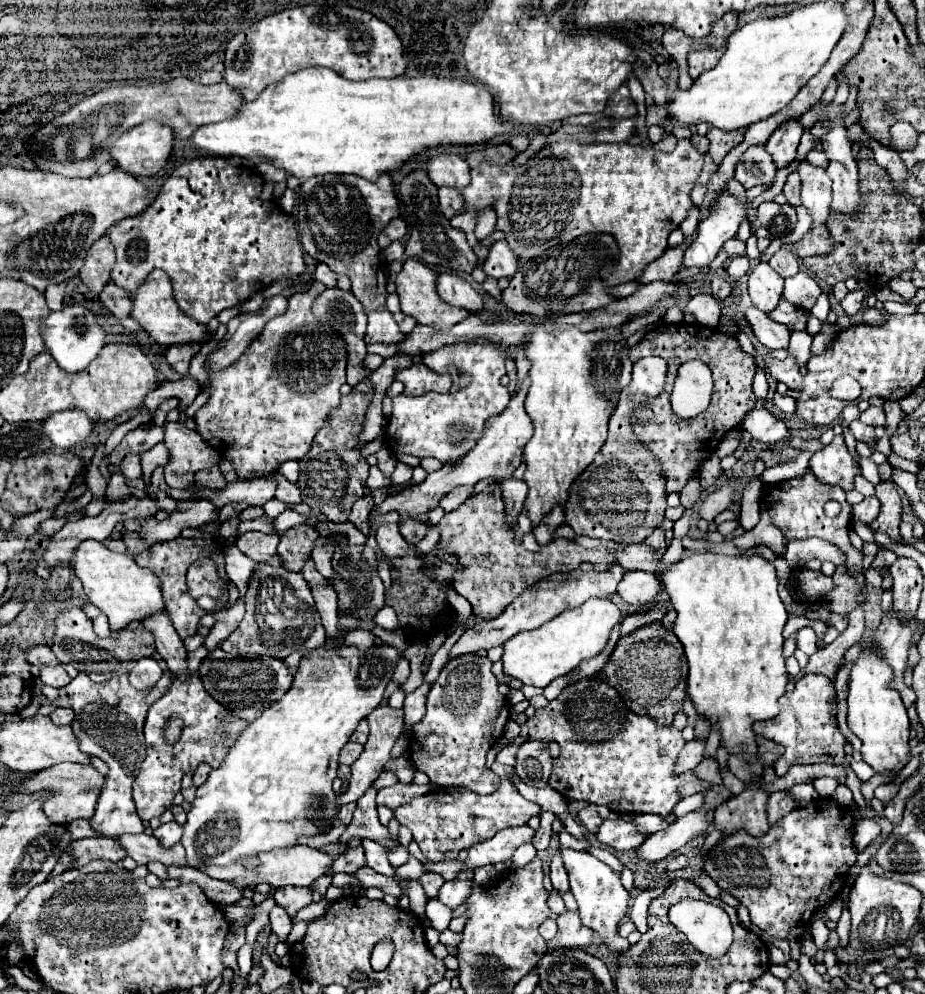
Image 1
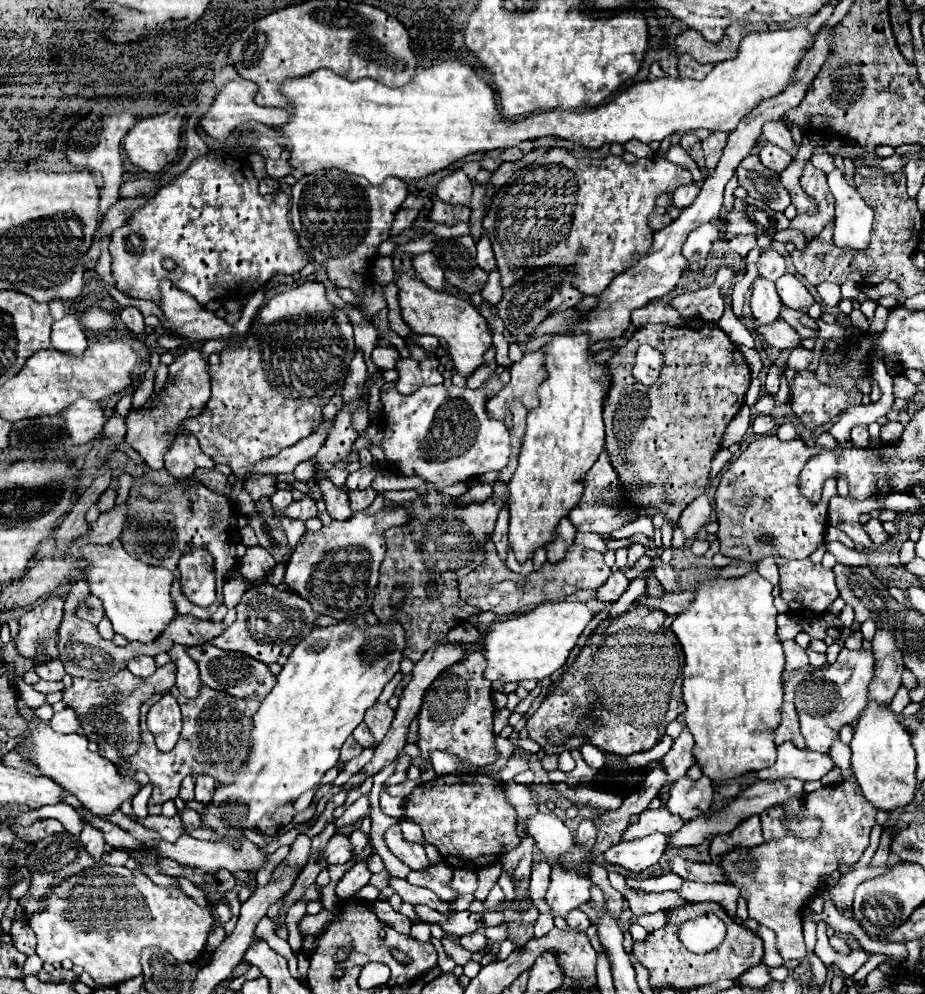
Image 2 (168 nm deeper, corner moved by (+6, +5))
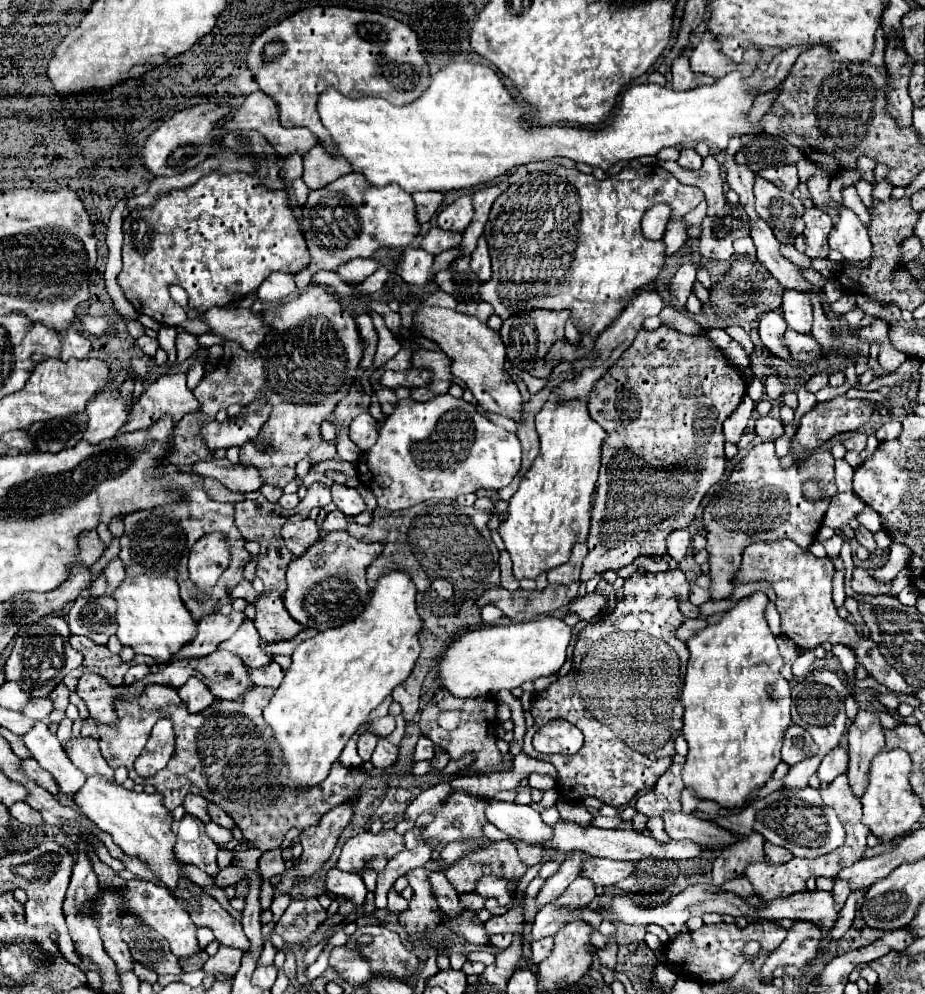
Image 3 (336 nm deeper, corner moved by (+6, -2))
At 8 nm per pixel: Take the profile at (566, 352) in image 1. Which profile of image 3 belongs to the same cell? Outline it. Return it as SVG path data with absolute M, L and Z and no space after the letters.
M551 394L535 416L541 450L529 472L523 476L519 490L509 500L507 518L499 526L499 534L513 560L513 576L537 578L541 572L557 568L569 560L575 542L589 536L591 494L597 484L601 464L601 444L605 430L589 416L585 400L559 402Z

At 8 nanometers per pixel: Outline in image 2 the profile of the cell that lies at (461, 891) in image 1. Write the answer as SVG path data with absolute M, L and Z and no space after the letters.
M455 869L453 881L449 885L459 895L475 893L475 889L477 889L477 873L473 869Z

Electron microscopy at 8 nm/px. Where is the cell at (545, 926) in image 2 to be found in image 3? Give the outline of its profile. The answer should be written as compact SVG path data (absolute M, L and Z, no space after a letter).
M541 938L533 942L533 964L539 964L545 956L549 956L549 950L553 946L553 938Z

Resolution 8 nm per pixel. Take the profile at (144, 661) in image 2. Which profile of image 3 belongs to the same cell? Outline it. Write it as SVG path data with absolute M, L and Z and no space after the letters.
M137 664L137 666L131 666L125 674L125 684L135 684L139 680L143 680L147 674L149 674L149 666L147 664Z

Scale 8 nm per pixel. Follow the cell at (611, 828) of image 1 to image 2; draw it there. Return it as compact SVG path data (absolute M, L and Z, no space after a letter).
M661 805L659 809L645 809L639 817L637 823L631 823L625 829L623 839L641 839L647 837L649 833L665 833L671 835L675 831L679 831L685 825L685 821L673 813L669 813L669 809L665 805Z

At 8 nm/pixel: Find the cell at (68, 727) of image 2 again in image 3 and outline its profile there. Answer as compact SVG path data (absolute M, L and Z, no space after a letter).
M79 734L77 738L67 740L65 752L69 760L85 774L99 774L99 776L105 776L107 780L113 780L113 768L109 768L105 758L101 756L97 740Z

